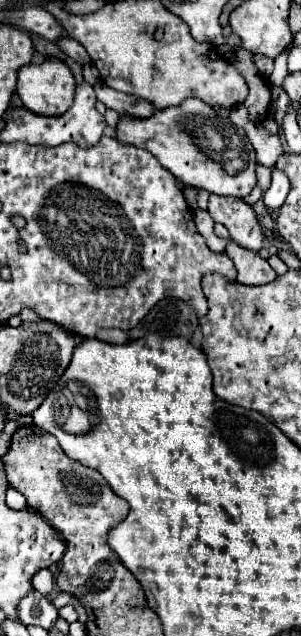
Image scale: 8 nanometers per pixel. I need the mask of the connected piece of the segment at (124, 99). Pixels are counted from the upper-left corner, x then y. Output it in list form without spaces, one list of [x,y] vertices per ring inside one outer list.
[[[97,85],[95,87],[97,99],[103,101],[109,109],[115,109],[117,113],[129,113],[133,117],[149,117],[153,113],[153,103],[135,95],[119,93],[107,85]]]

